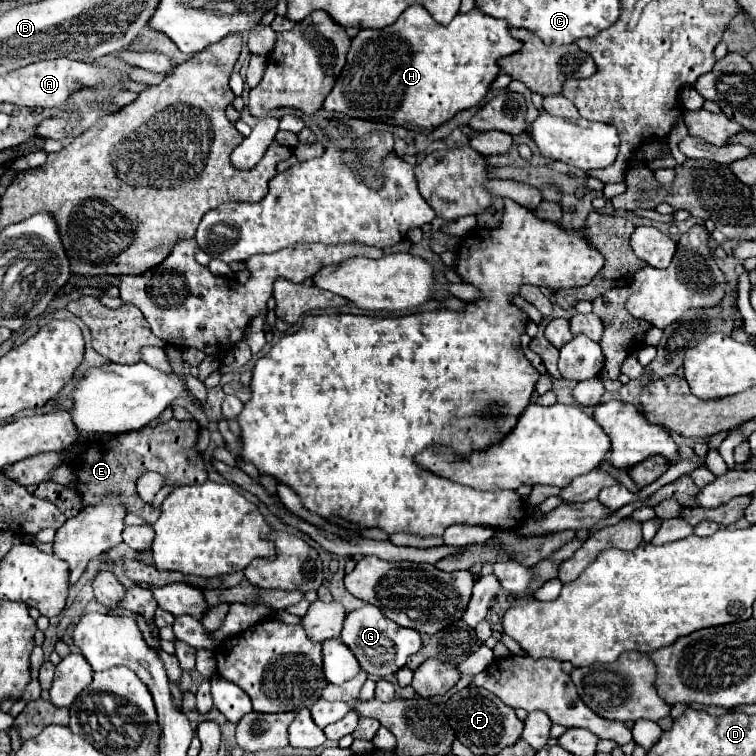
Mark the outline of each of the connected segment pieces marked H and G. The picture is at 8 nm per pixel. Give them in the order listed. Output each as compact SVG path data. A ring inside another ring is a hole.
M409 6L395 24L381 30L359 30L351 40L347 52L347 64L341 70L333 90L325 98L323 108L329 112L341 112L349 118L361 118L371 122L385 122L393 126L417 126L419 130L433 132L437 126L453 118L457 112L477 106L491 82L499 74L497 60L521 50L521 42L513 40L505 20L495 20L477 8L467 14L457 14L451 24L437 24L423 6Z
M365 604L363 608L353 610L345 616L345 624L343 624L339 640L343 640L343 644L349 646L349 650L355 654L359 666L367 674L377 676L377 678L387 678L387 676L395 674L399 668L405 666L407 658L421 648L419 632L397 626L395 622L385 618L381 614L381 610L377 610L371 604Z

